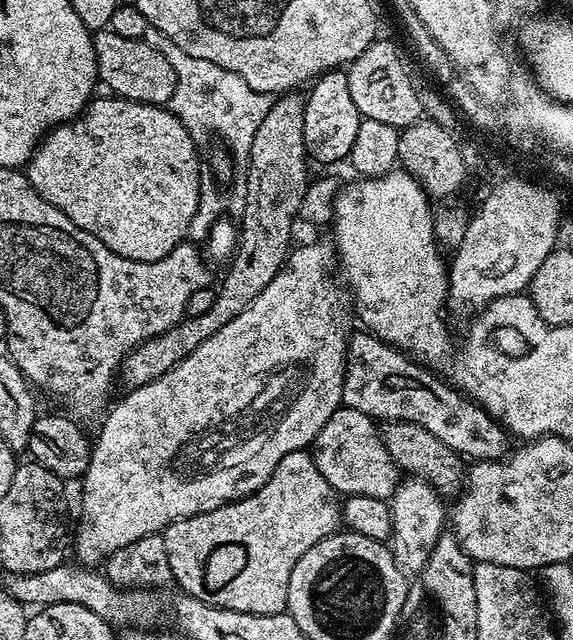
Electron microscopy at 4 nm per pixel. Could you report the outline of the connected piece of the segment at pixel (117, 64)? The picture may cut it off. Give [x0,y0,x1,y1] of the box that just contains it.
[92,30,174,105]

